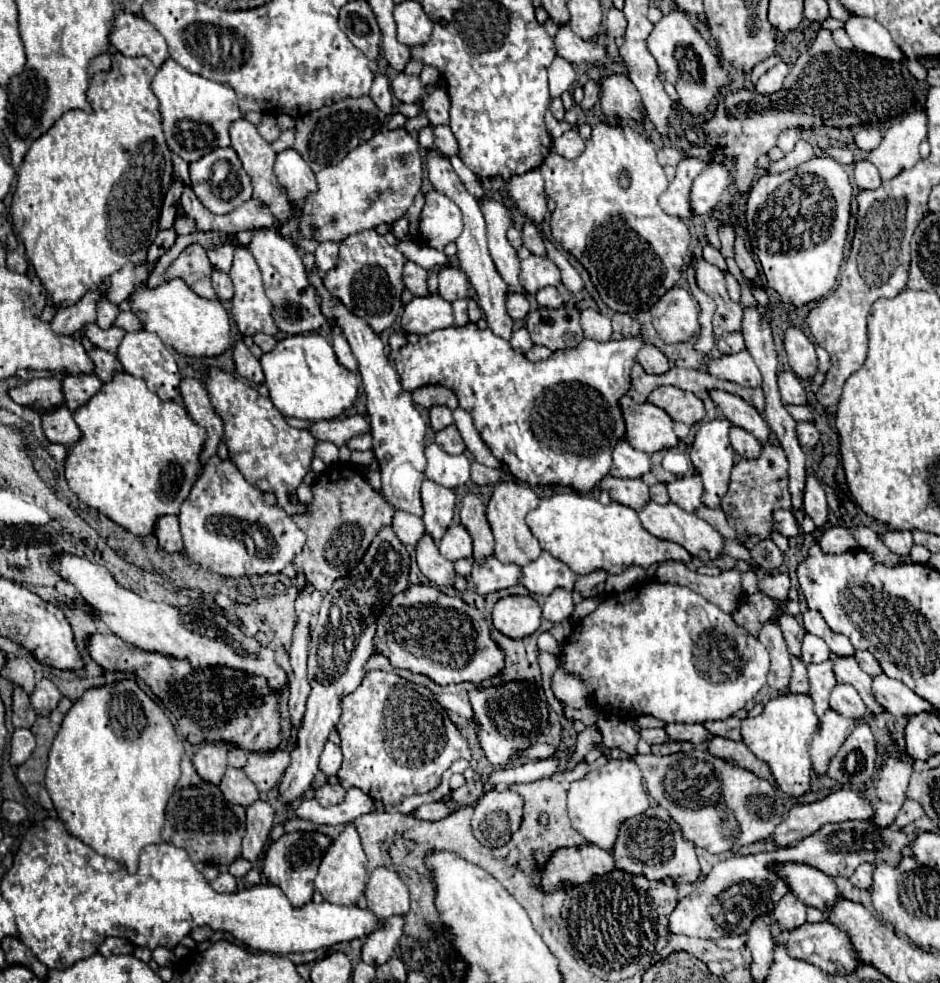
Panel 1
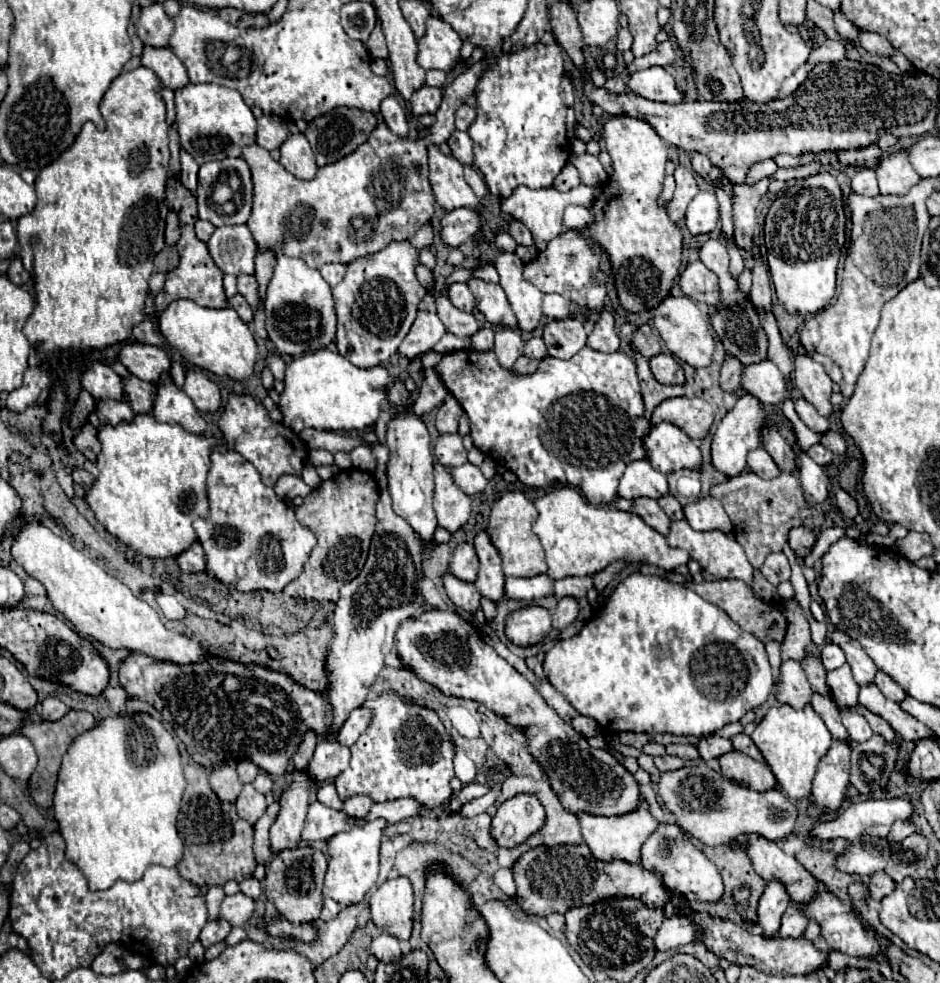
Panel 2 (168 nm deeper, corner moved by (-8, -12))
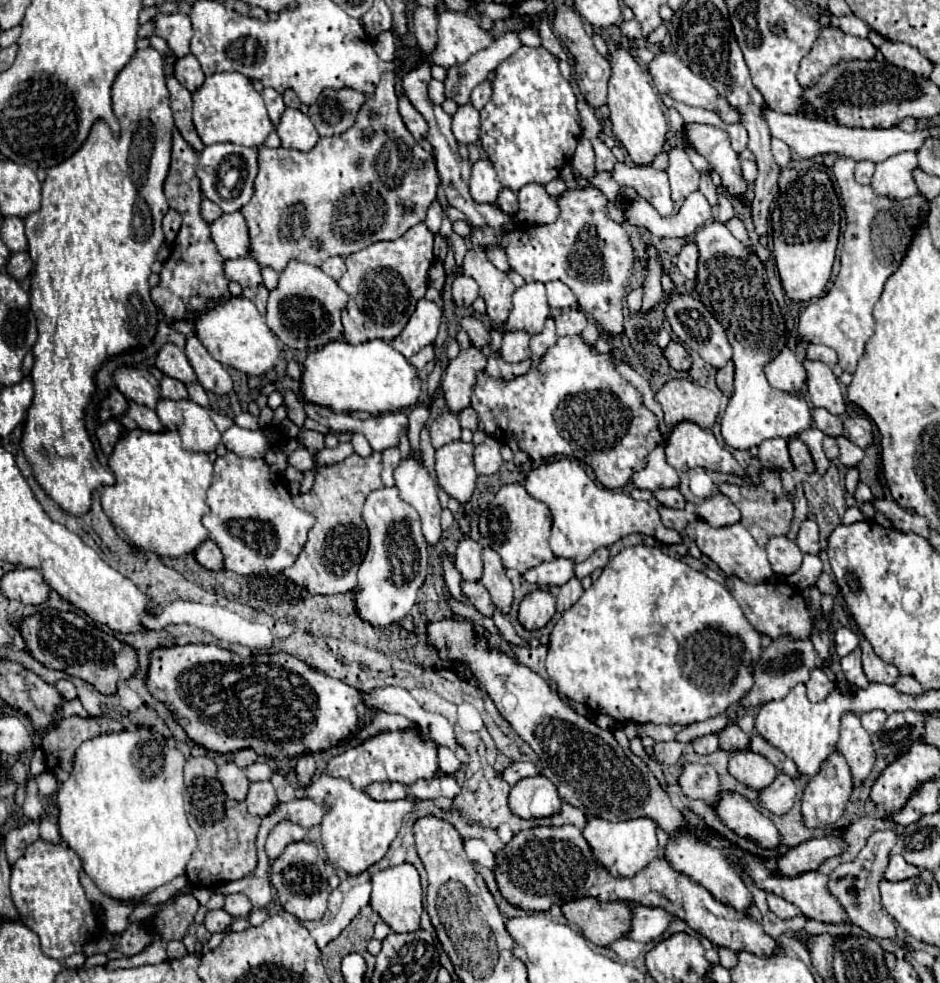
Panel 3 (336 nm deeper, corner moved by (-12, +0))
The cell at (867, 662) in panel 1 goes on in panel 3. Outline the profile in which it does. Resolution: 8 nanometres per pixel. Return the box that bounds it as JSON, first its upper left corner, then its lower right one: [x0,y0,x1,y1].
[893,675,923,695]

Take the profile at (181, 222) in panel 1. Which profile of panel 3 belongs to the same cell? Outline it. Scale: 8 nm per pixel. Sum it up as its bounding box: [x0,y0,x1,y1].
[201,199,223,223]

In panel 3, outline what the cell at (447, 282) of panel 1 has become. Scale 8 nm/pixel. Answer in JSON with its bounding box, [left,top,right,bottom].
[453,275,479,307]

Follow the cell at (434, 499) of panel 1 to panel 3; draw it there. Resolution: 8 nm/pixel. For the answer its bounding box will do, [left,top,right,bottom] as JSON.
[435,441,477,505]

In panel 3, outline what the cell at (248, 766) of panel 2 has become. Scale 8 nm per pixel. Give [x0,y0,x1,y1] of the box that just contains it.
[235,749,257,767]

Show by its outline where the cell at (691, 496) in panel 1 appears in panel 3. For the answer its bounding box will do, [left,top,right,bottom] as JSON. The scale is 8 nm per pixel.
[699,493,741,527]

